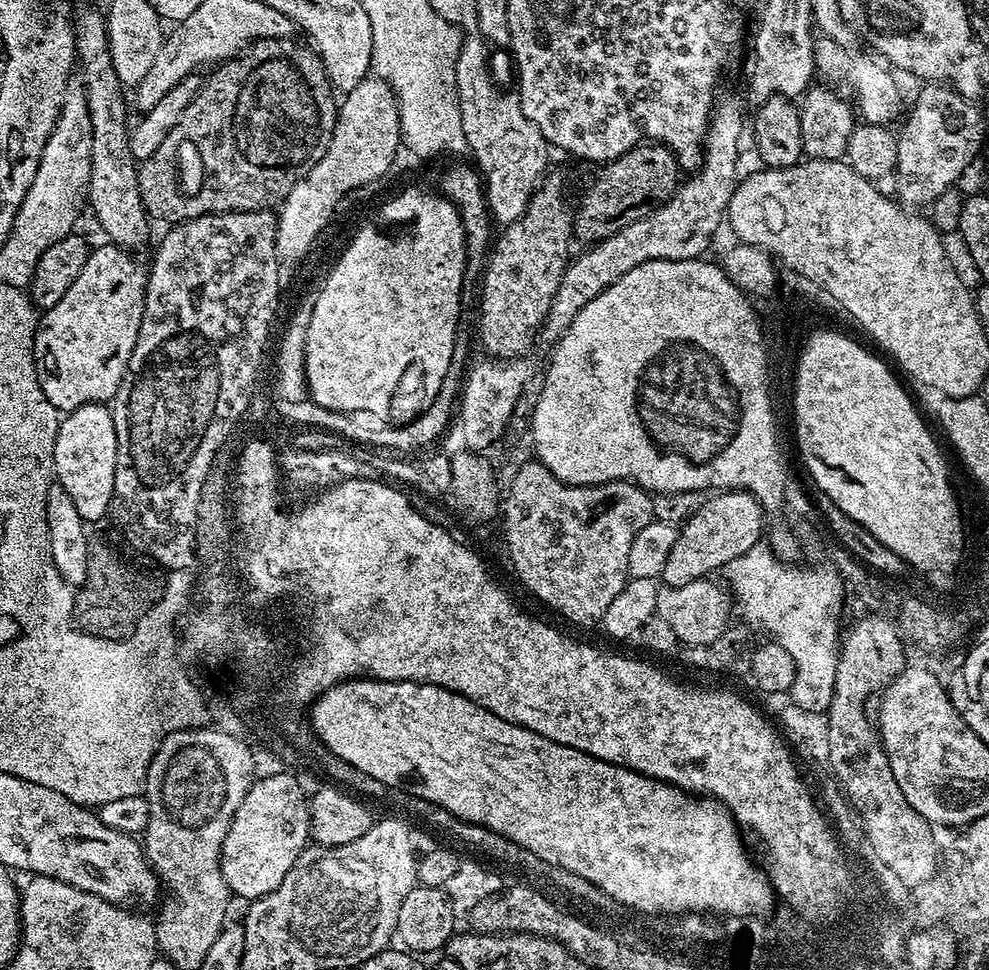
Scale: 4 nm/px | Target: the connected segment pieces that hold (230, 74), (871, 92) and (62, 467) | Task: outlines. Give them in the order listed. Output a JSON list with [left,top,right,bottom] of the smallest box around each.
[[139,37,338,226],[816,39,900,125],[54,404,116,522]]

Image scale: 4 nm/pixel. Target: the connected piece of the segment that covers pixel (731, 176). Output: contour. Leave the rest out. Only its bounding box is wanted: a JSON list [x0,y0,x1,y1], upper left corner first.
[542,96,746,345]

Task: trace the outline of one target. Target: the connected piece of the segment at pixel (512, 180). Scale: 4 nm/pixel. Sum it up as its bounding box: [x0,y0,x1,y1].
[456,30,550,226]

